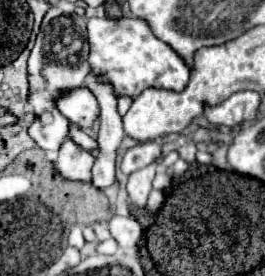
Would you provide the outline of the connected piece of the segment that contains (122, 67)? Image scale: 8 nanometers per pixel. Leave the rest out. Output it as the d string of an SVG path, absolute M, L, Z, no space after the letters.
M90 18L88 20L90 42L90 72L102 82L114 86L116 96L140 96L146 88L164 88L182 92L190 78L190 70L184 60L162 40L158 40L148 24L140 18Z

